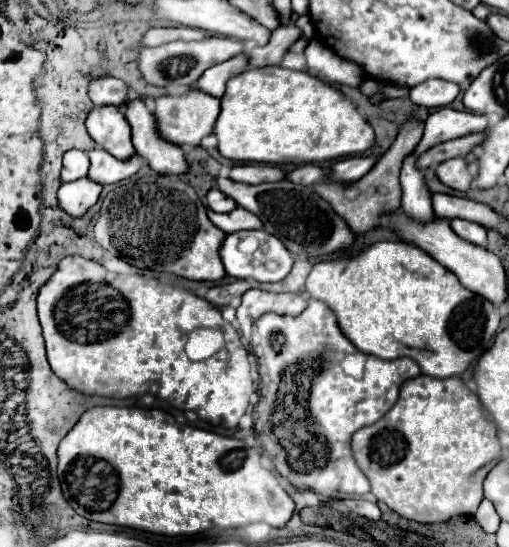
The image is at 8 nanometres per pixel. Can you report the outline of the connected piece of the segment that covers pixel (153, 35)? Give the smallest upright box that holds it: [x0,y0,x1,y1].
[140,26,210,46]

